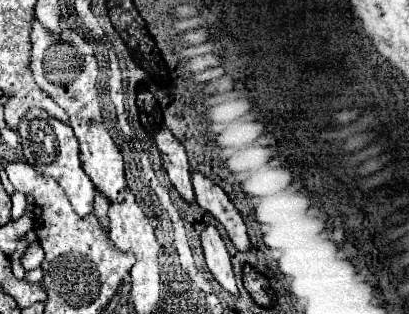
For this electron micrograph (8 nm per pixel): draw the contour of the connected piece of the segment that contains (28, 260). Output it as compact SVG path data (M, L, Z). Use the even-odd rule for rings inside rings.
M35 241L33 245L29 245L29 249L25 251L25 255L23 255L23 267L27 269L27 271L31 271L31 269L35 269L35 267L39 267L41 263L43 263L43 247L41 247L41 243L39 241Z

